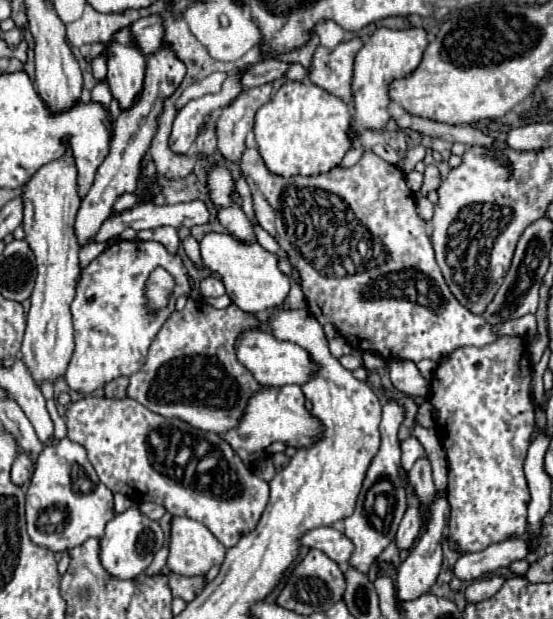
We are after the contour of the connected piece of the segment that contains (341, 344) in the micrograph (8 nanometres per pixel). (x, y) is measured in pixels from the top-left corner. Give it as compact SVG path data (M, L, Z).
M336 337L336 339L332 339L330 341L330 353L334 355L334 357L342 357L342 355L348 355L352 351L352 347L350 347L350 343L344 339L344 337Z

